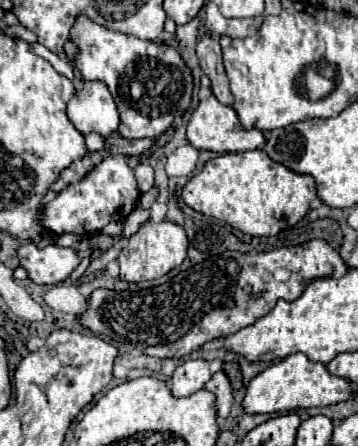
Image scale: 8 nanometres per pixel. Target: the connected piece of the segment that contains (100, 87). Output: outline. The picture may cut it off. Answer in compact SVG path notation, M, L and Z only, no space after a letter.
M84 81L82 91L74 93L68 101L68 117L84 135L98 131L108 137L118 129L116 103L108 87L98 81Z

